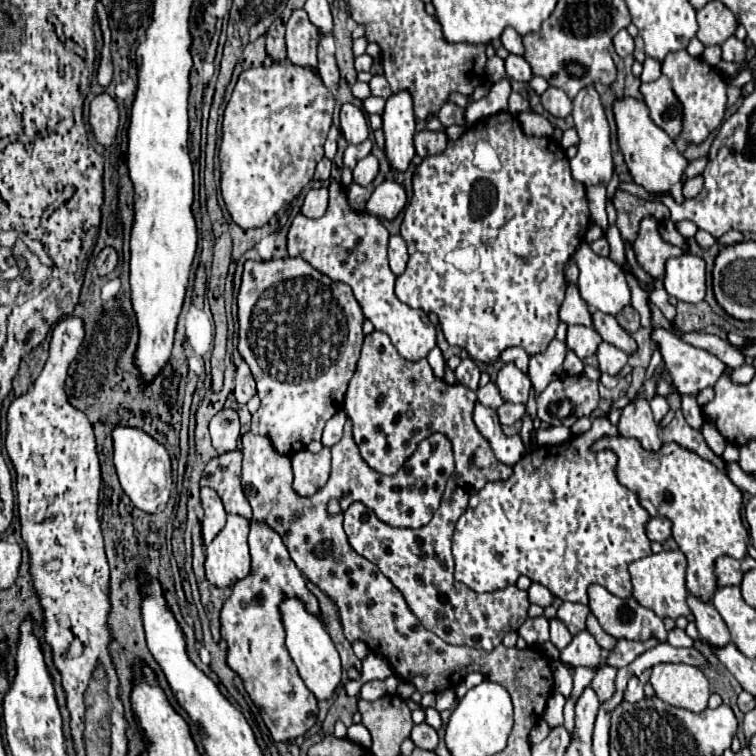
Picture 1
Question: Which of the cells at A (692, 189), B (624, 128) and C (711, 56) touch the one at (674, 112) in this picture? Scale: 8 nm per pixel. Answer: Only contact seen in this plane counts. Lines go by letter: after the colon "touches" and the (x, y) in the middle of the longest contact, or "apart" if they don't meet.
A: apart
B: touches (657, 124)
C: apart

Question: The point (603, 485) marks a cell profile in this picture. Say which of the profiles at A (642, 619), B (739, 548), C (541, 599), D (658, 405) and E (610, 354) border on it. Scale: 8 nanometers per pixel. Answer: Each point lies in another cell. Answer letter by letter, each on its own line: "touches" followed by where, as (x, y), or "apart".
A: touches (606, 590)
B: touches (616, 462)
C: touches (545, 587)
D: apart
E: apart

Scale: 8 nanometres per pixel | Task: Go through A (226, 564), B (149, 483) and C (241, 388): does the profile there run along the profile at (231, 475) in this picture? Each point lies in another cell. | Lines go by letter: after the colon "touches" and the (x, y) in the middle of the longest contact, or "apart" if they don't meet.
A: touches (240, 516)
B: apart
C: apart

